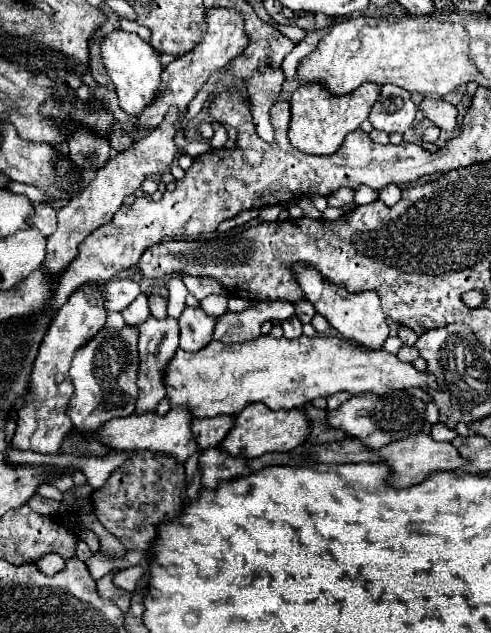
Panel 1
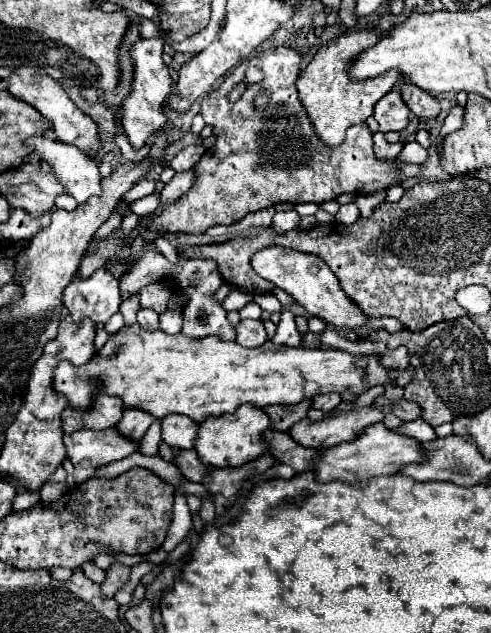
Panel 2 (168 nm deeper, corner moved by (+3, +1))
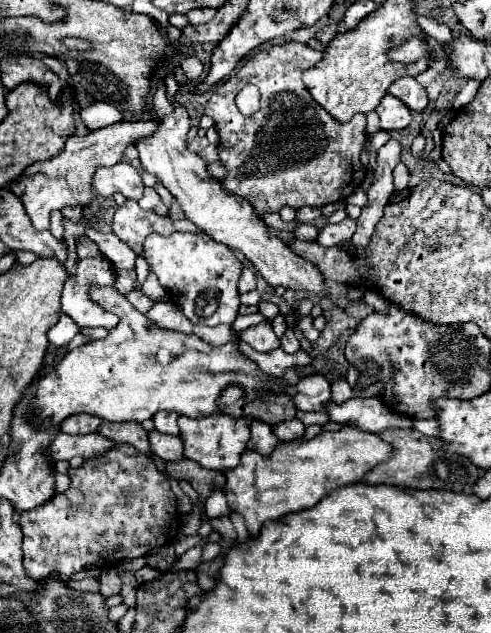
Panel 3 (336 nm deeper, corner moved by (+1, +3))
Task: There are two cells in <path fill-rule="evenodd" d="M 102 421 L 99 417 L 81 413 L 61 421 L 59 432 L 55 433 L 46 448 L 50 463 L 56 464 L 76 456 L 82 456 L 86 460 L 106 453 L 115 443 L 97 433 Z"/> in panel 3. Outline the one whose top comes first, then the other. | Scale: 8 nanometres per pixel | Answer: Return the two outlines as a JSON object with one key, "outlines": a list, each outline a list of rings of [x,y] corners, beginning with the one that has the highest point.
{"outlines":[[[[77,413],[61,421],[58,430],[70,435],[89,435],[97,432],[98,426],[102,424],[102,421],[103,419],[99,419],[99,417]]],[[[97,432],[89,435],[70,435],[67,433],[55,433],[47,446],[50,463],[56,464],[61,460],[70,460],[76,456],[82,456],[84,460],[104,454],[115,443],[106,440]]]]}

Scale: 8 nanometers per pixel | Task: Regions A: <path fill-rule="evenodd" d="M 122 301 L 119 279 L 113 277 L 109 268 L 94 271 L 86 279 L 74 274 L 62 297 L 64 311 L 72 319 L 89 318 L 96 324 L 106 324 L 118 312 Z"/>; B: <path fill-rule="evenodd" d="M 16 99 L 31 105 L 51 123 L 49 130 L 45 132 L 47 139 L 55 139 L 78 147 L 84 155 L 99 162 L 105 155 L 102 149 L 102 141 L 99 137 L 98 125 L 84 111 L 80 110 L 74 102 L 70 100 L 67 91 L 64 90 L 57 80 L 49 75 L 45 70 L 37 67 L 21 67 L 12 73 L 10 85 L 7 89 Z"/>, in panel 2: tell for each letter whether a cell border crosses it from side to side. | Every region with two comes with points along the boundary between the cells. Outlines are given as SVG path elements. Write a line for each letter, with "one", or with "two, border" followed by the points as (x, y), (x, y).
A: one
B: one

